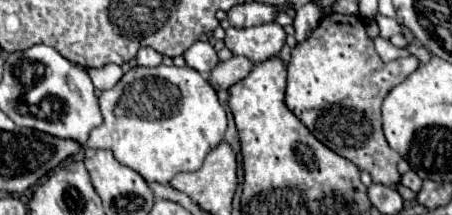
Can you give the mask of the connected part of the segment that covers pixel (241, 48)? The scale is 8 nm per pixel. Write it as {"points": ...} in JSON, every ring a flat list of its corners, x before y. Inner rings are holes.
{"points":[[279,23,257,25,251,29,229,27,225,31,225,45,233,51,233,55,245,55,259,63,277,55,286,44,286,37,287,33]]}

